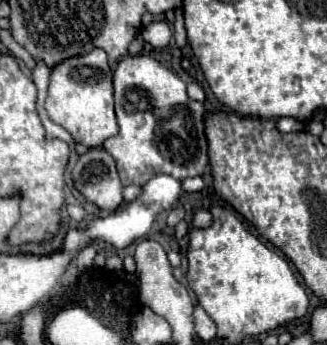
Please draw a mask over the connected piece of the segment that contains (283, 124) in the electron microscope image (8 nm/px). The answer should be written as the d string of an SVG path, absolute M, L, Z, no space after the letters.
M280 118L276 122L276 126L278 126L280 132L300 132L300 130L304 130L304 124L296 122L294 118Z

